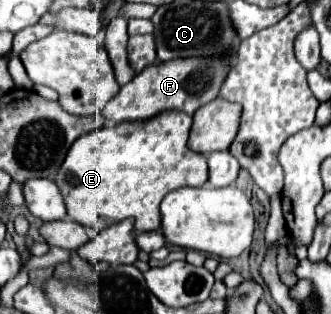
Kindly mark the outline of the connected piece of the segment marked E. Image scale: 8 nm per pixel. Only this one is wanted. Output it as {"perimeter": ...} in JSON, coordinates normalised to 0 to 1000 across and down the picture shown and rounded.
{"perimeter":[[[489,354],[435,385],[387,385],[356,392],[338,411],[308,404],[278,424],[236,436],[236,449],[211,468],[187,538],[169,557],[169,583],[181,589],[187,627],[199,640],[205,691],[224,704],[278,723],[278,710],[308,691],[332,704],[369,704],[381,691],[405,691],[411,736],[477,736],[483,729],[483,646],[489,634],[544,596],[610,596],[628,576],[628,525],[610,487],[580,481],[568,455],[568,417],[580,398],[580,373],[550,354]]]}

